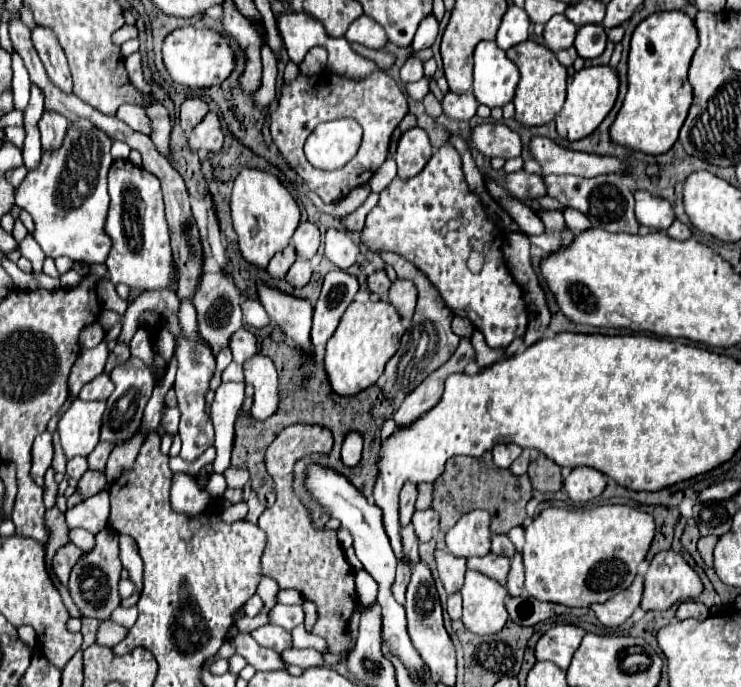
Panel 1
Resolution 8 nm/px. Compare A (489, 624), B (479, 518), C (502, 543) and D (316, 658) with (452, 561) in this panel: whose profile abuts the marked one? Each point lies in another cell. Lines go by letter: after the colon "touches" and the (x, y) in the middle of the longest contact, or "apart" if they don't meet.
A: touches (464, 580)
B: touches (453, 553)
C: apart
D: apart

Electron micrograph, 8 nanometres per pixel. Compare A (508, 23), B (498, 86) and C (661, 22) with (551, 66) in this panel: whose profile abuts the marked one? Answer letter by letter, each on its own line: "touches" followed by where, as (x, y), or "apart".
A: touches (517, 44)
B: touches (518, 72)
C: apart

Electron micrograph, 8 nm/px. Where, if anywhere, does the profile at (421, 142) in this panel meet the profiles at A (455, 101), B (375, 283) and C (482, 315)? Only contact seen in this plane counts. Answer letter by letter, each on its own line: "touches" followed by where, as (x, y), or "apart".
A: apart
B: apart
C: touches (416, 173)

